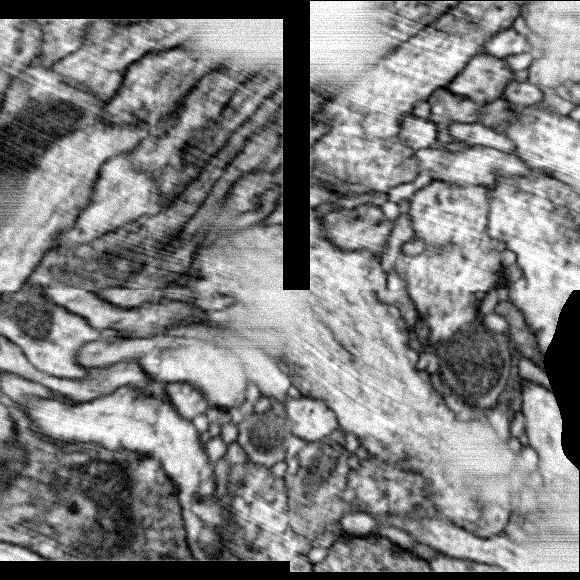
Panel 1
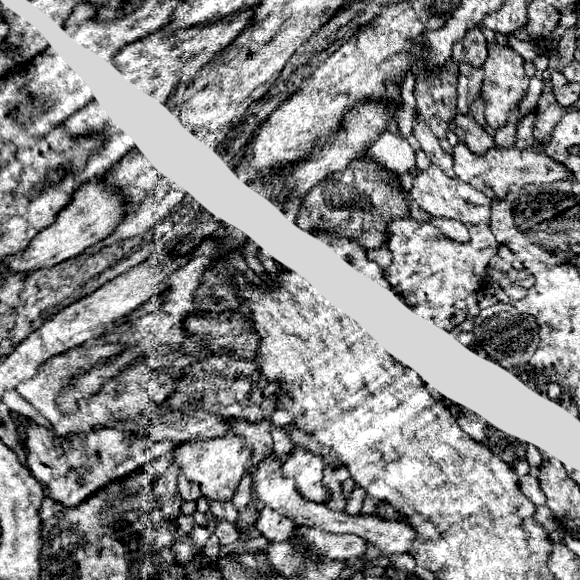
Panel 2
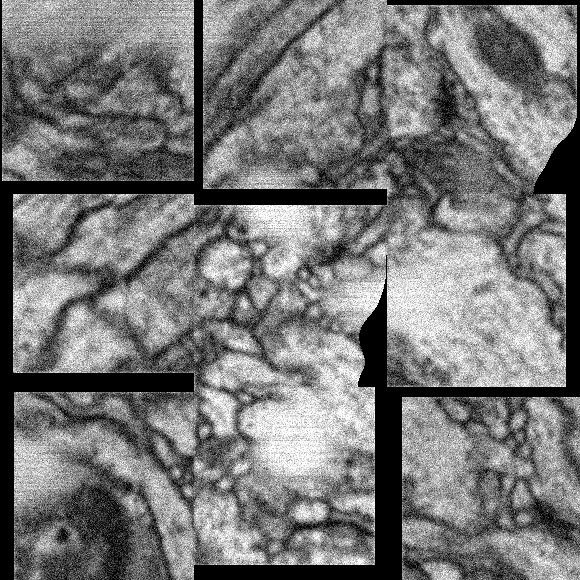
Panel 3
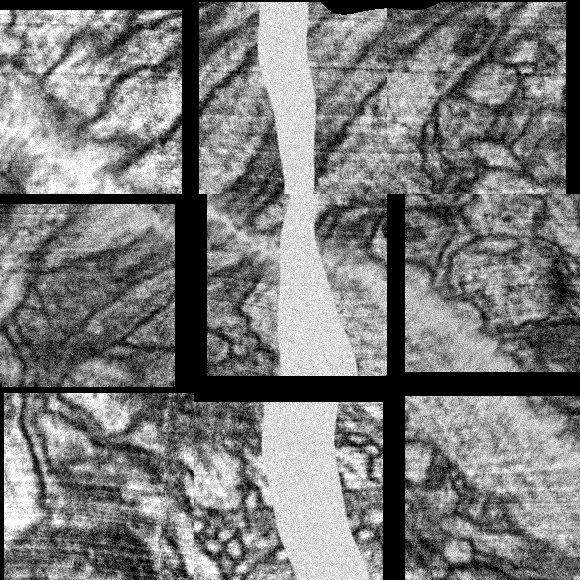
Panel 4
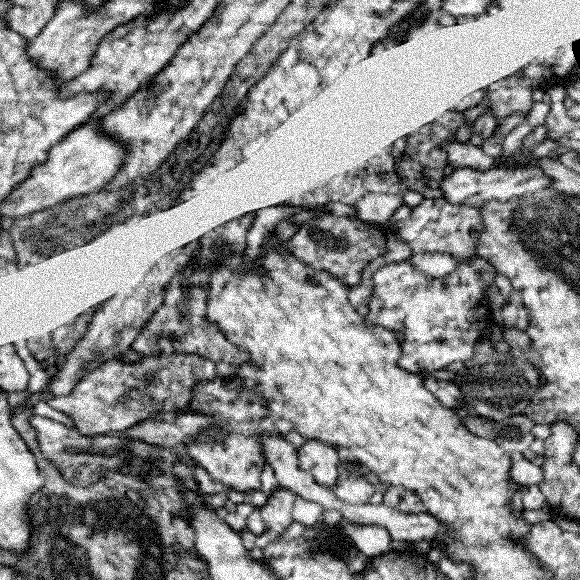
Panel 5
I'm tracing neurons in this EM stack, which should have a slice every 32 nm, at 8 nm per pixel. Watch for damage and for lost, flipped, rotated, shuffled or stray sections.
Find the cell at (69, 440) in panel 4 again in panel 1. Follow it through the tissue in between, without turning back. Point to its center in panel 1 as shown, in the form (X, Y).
(13, 386)

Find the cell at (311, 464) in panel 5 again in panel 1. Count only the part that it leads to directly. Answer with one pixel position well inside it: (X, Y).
(312, 417)

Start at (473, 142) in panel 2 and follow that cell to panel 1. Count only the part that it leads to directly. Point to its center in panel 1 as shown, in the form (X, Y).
(473, 134)

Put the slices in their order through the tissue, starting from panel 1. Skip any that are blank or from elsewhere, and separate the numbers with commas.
1, 3, 4, 5, 2

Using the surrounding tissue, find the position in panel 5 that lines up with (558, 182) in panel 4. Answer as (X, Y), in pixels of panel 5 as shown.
(526, 173)

